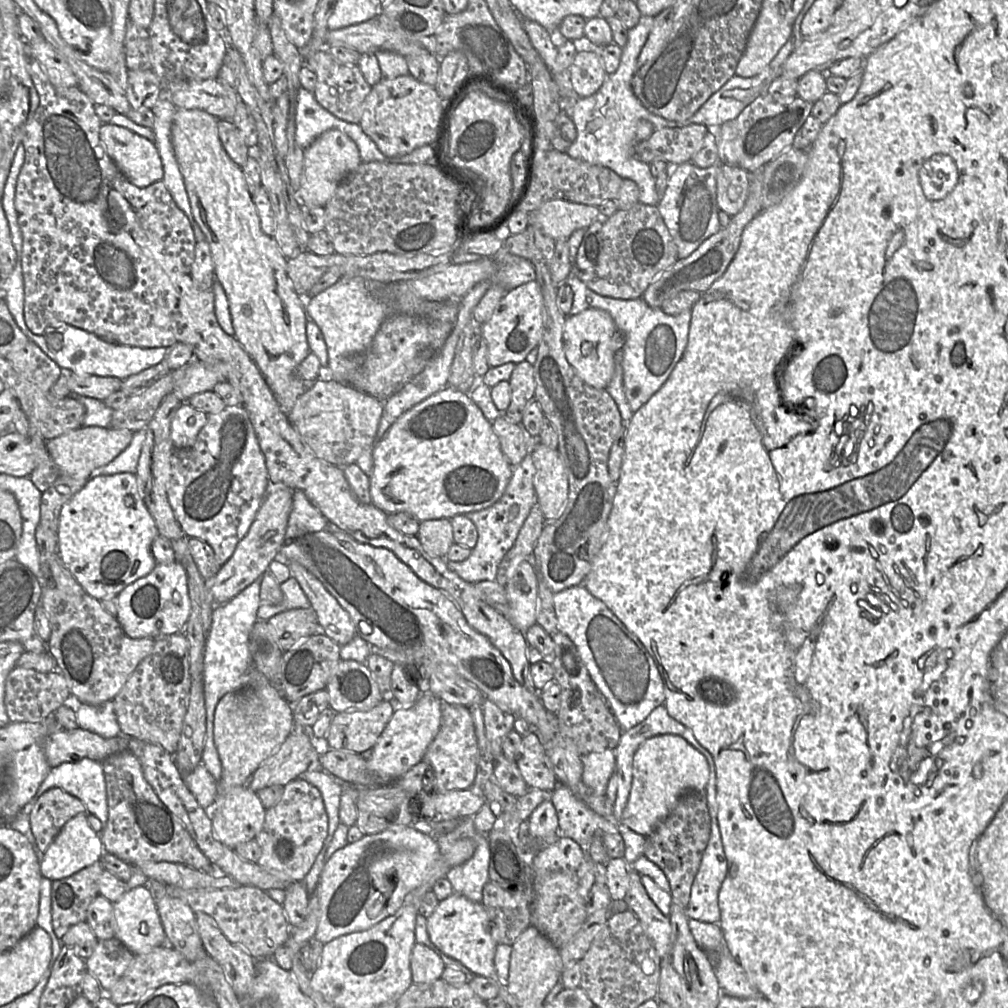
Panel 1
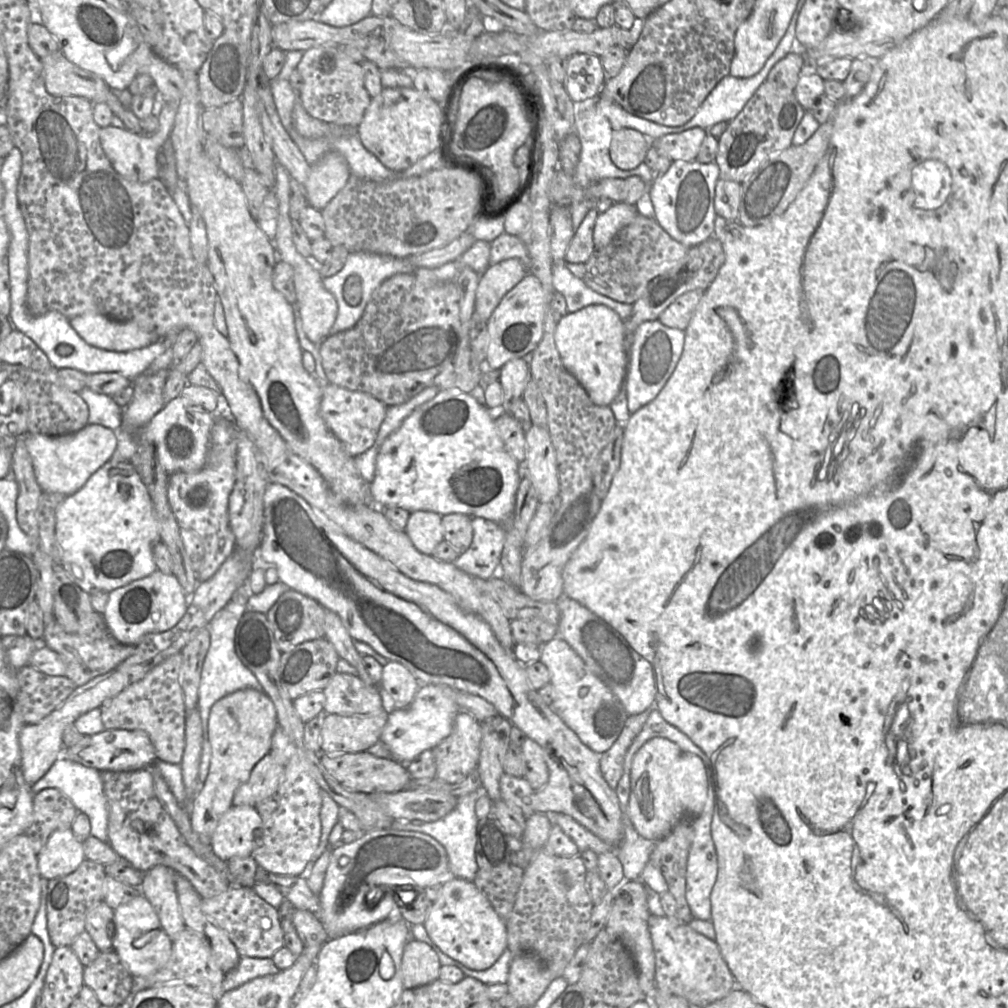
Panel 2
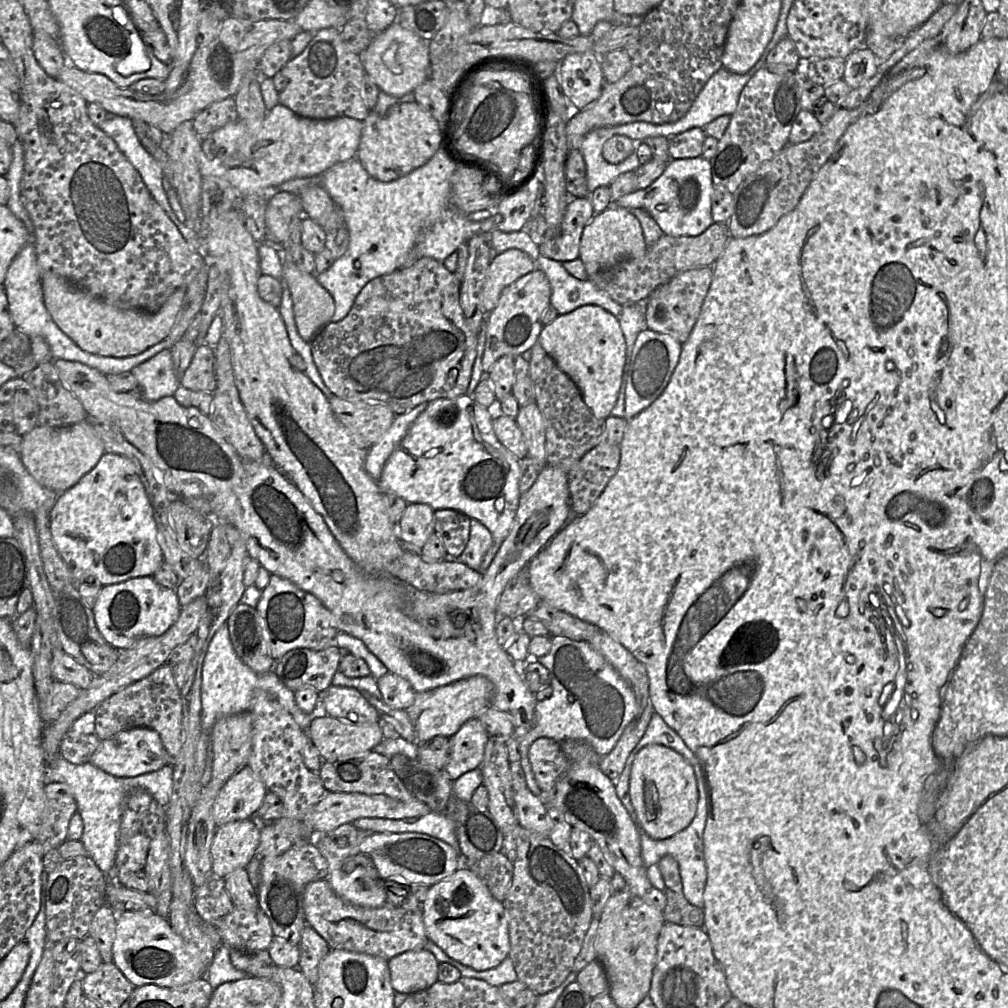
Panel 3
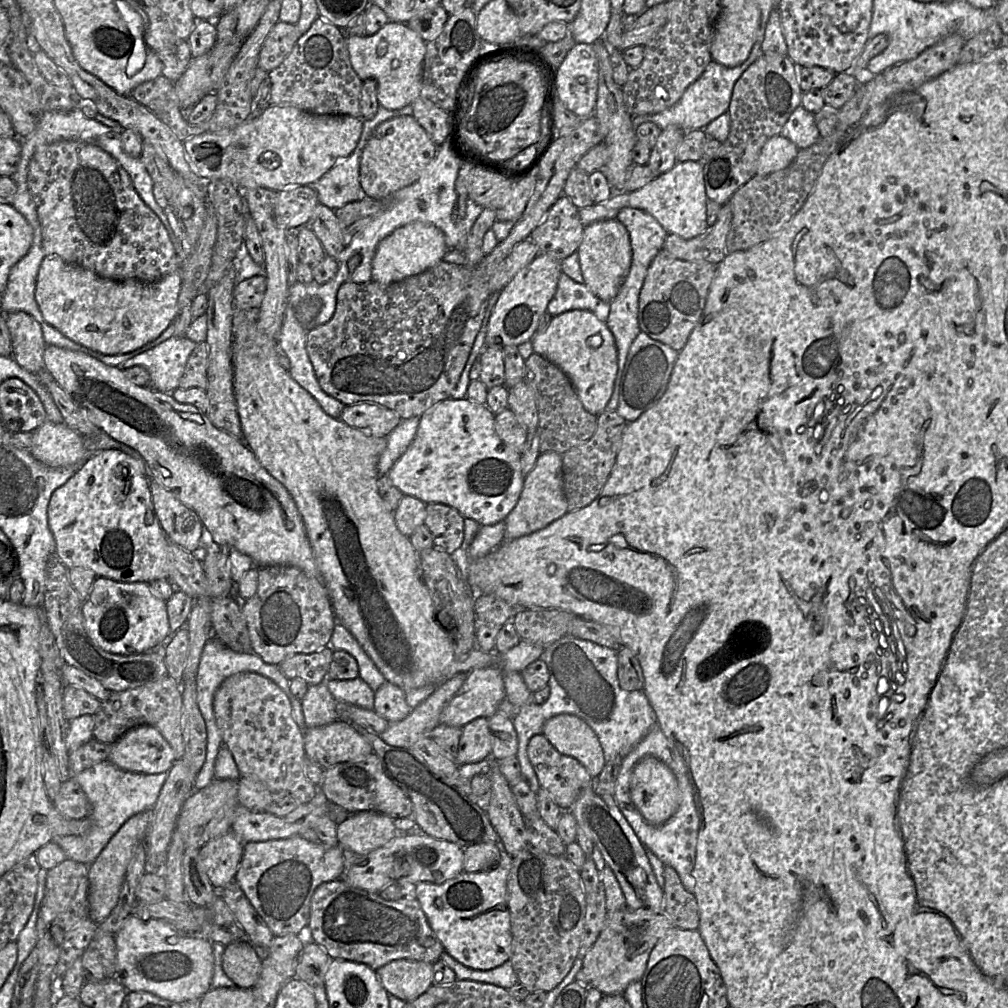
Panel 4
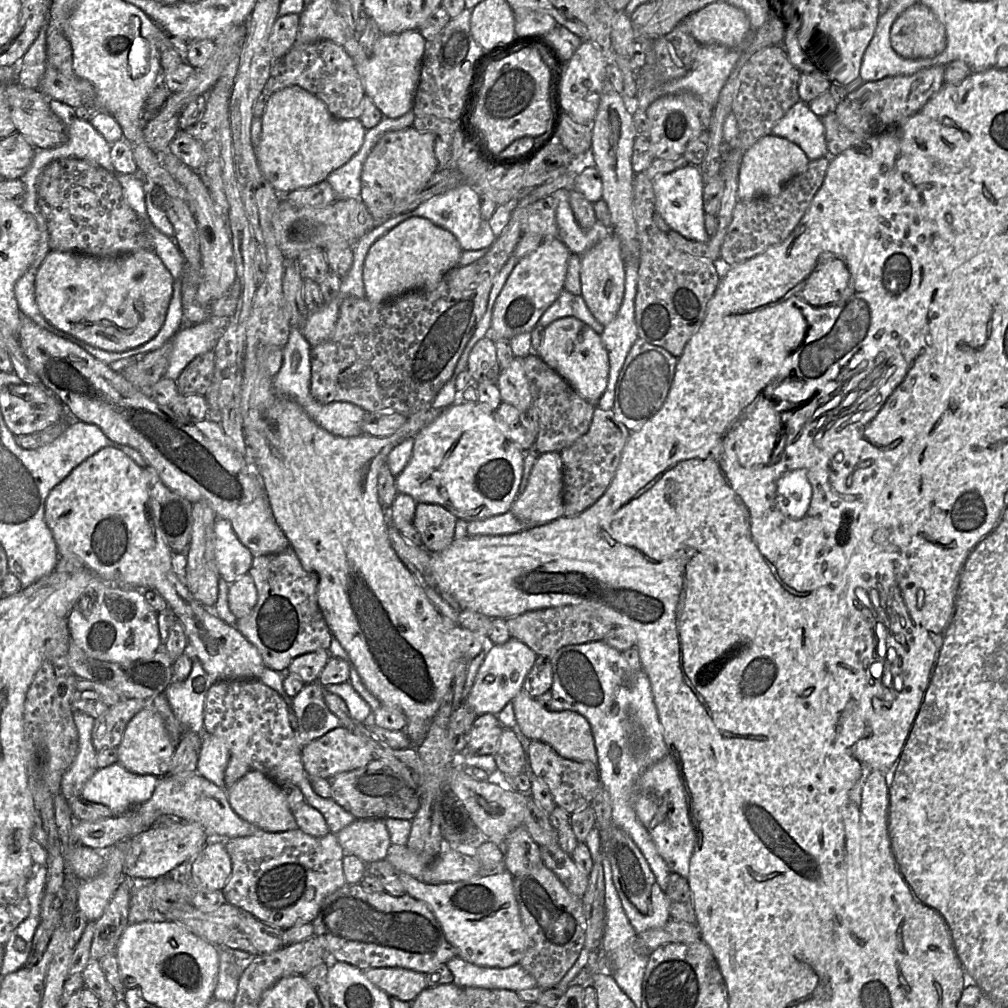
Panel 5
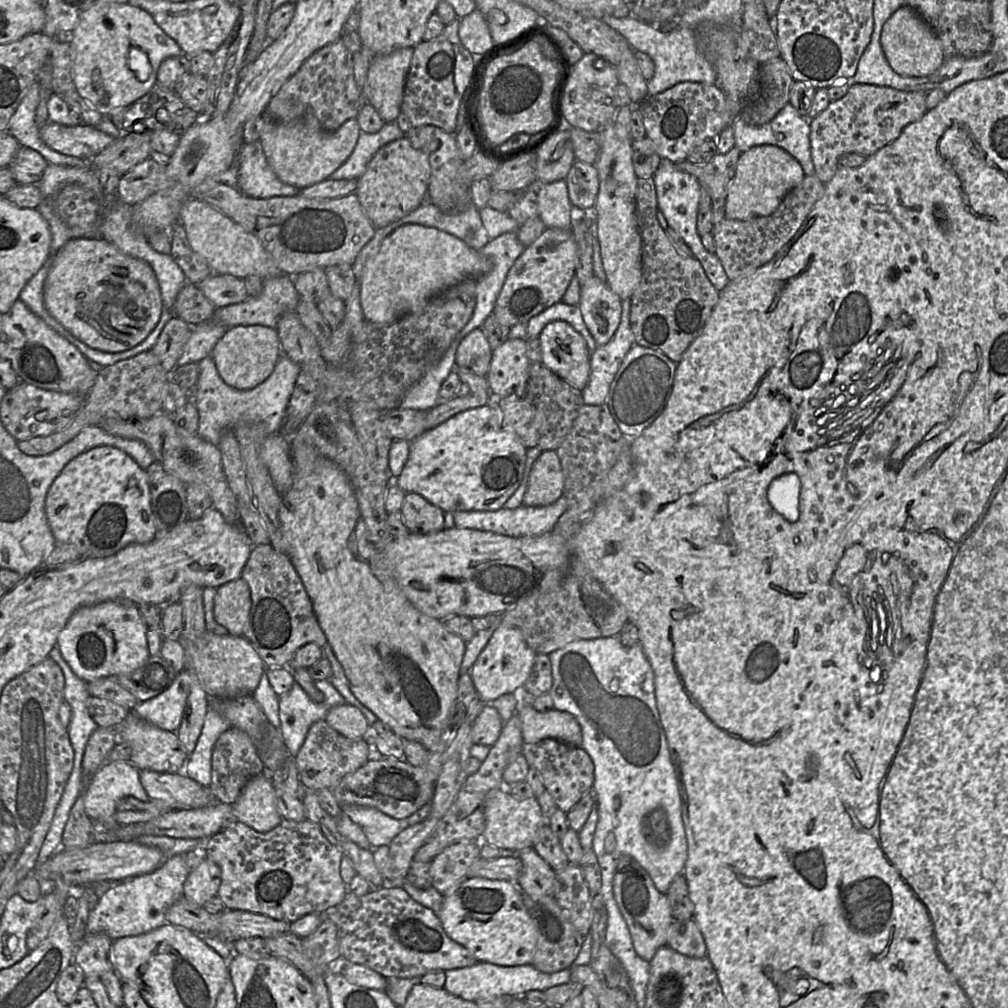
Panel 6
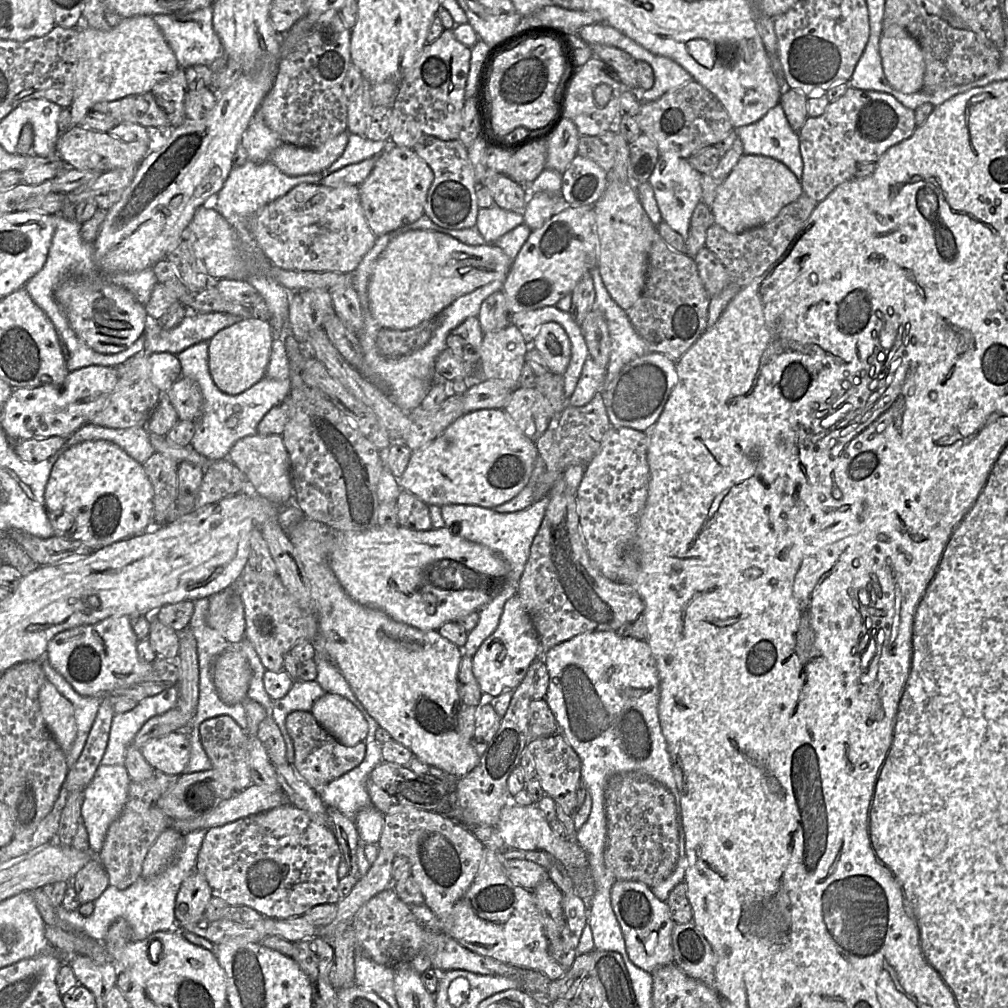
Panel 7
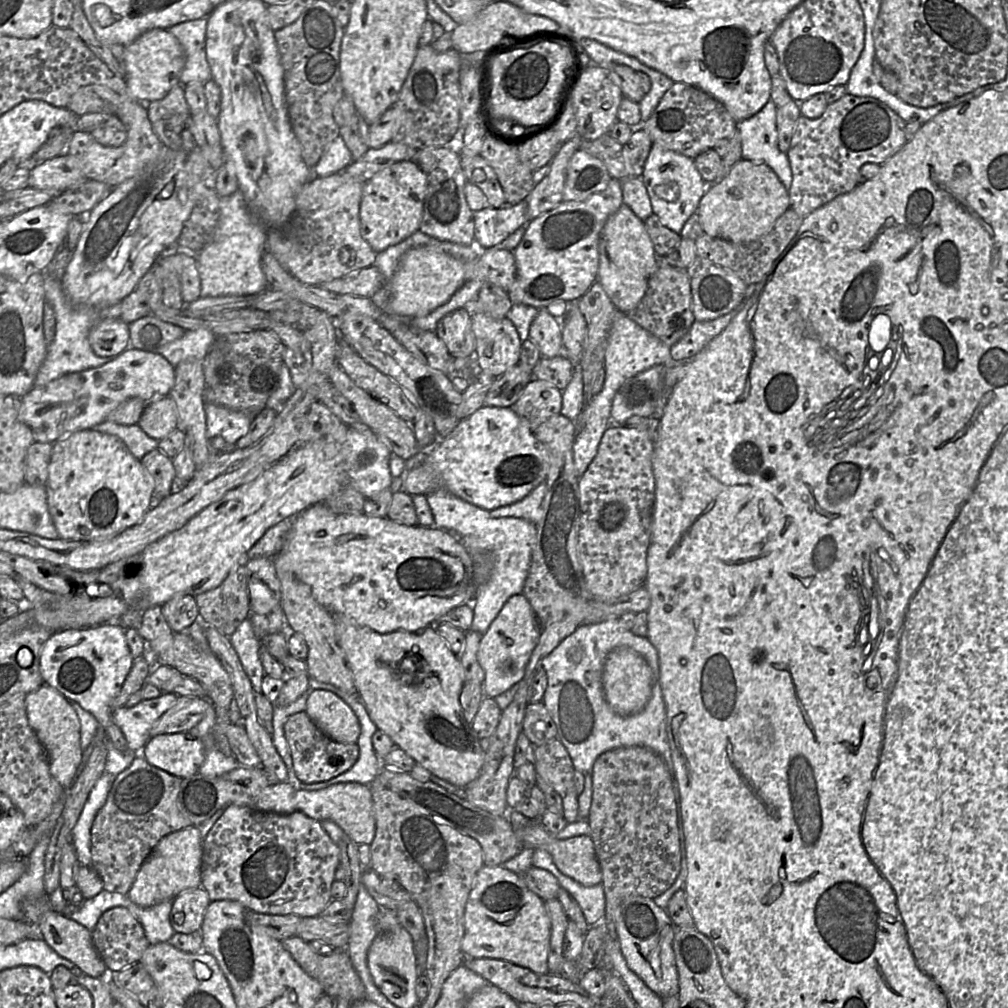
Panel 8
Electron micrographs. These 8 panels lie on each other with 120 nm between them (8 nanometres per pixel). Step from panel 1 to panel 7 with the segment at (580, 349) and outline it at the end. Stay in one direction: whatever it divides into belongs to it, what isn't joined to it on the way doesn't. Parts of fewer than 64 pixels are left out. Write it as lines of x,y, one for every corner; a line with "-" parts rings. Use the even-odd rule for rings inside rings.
557,322
543,323
532,341
544,357
550,371
563,375
571,359
571,343
565,329

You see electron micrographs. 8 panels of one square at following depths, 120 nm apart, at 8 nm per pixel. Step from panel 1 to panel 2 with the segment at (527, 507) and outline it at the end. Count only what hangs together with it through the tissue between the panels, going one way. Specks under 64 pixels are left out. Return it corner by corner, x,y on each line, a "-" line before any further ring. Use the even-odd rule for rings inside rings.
472,517
472,526
473,538
469,548
452,563
470,575
488,580
499,572
507,529
503,525
481,517

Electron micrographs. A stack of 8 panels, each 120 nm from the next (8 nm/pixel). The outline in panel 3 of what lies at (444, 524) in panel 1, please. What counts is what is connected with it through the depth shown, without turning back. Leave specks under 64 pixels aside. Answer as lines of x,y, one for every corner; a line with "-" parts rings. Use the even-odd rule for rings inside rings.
408,503
396,526
399,540
404,546
421,550
435,532
434,510
427,504

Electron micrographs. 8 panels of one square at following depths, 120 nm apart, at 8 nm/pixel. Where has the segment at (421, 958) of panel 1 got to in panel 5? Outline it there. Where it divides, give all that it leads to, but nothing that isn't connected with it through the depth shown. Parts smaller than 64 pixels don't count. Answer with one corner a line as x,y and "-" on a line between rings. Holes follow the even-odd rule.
399,967
372,968
363,971
367,979
390,998
411,1003
426,989
426,974

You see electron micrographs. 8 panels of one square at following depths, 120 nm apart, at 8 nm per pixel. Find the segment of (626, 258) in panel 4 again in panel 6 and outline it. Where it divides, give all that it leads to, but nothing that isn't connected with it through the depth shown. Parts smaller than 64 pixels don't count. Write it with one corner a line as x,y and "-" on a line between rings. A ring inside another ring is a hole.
594,275
581,286
578,306
597,345
608,343
620,323
621,298

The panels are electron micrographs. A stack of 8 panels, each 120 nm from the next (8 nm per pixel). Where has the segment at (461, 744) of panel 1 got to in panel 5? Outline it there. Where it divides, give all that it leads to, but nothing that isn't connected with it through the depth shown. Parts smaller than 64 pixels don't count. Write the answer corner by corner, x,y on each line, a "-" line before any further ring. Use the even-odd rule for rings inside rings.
491,713
478,715
473,722
464,753
494,755
503,730
504,727
496,715

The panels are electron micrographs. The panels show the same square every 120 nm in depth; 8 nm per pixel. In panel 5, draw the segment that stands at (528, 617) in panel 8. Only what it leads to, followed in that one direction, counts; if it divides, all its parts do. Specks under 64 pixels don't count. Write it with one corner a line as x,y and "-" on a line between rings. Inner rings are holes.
514,637
503,644
488,643
488,651
477,671
473,686
465,697
466,703
477,715
491,713
498,716
505,705
523,689
524,680
537,656
524,642

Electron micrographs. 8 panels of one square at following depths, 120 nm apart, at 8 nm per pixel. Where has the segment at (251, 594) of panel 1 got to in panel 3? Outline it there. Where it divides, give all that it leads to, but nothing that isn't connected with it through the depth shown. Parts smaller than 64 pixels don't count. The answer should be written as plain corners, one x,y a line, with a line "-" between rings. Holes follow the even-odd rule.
226,622
218,628
209,643
201,671
201,725
209,737
205,768
201,777
201,785
205,786
211,779
213,766
213,748
211,732
214,724
222,717
249,711
253,703
254,689
262,689
270,693
291,714
297,724
305,731
312,715
302,711
294,696
294,691
288,688
274,671
257,673
249,668
237,655
229,637

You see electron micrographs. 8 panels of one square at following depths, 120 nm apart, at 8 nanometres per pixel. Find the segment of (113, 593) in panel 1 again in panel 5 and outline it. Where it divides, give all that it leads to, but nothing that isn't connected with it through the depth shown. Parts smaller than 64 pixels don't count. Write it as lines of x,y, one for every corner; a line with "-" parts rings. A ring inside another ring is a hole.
105,447
98,452
84,460
81,464
75,467
70,474
57,484
49,493
45,501
45,522
52,533
53,539
56,543
59,556
75,556
79,558
86,568
90,569
101,580
106,583
117,585
121,588
136,588
139,590
156,590
168,602
169,608
173,611
177,620
182,625
188,640
188,646
194,650
194,655
201,662
204,670
211,676
217,679
259,679
265,669
263,659
257,648
248,641
242,633
234,626
221,620
214,611
214,607
205,607
201,602
193,597
184,579
181,579
175,572
172,565
173,552
162,533
156,525
153,511
150,504
150,496
148,489
148,473
144,467
137,465
124,452
112,448

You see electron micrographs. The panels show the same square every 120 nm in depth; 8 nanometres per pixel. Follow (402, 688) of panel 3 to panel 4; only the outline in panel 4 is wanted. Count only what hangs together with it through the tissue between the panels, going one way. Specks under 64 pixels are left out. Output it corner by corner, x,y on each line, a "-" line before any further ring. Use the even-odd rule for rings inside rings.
385,681
375,692
373,710
389,723
395,723
406,718
412,709
406,702
405,692

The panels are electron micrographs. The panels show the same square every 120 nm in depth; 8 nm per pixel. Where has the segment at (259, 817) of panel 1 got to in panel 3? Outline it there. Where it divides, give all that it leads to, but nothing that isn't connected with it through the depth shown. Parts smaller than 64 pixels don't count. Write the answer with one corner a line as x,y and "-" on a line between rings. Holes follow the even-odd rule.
256,819
232,821
217,827
211,844
212,874
224,879
239,868
246,868
256,856
261,824

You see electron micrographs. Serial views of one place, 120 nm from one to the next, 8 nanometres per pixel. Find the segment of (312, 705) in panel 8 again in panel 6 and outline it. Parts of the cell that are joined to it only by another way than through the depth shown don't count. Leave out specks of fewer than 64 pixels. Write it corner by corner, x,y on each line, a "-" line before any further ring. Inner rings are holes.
349,703
331,708
324,721
335,731
352,740
366,738
370,733
366,717
359,708

